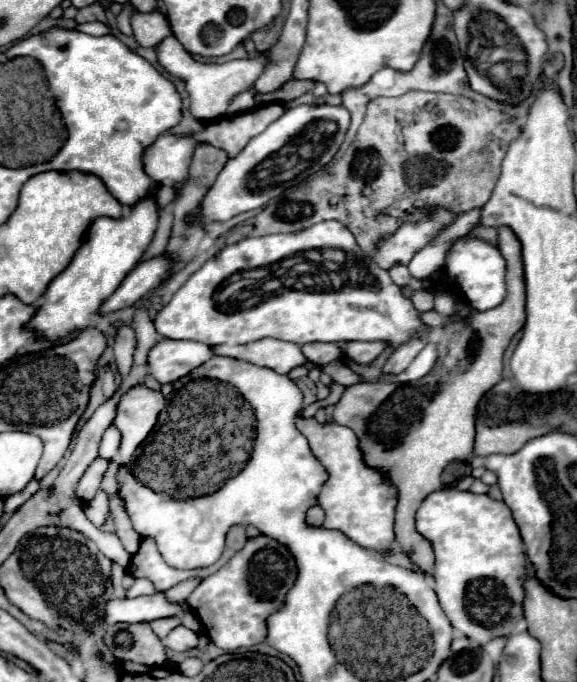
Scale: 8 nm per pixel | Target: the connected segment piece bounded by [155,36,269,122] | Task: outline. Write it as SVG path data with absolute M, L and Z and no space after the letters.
M167 36L163 38L157 46L157 60L159 64L171 74L177 76L179 80L185 82L185 90L189 94L189 112L195 120L201 122L211 122L215 118L221 118L229 106L229 102L233 100L233 96L237 92L243 92L247 88L251 88L251 84L261 76L263 66L269 62L263 54L255 60L231 60L231 62L223 62L223 64L213 64L213 62L197 62L189 52L183 50L183 46L179 44L179 40L175 36Z

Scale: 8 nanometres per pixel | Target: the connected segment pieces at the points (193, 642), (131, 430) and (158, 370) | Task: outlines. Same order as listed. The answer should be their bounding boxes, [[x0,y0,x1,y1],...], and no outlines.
[[163,626,199,652],[113,384,165,450],[149,338,213,384]]

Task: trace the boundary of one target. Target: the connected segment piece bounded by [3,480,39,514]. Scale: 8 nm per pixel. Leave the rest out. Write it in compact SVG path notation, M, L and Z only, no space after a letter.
M31 480L21 492L5 498L5 502L3 502L3 512L7 512L7 514L15 512L23 502L27 502L27 500L37 492L37 488L39 488L39 480Z

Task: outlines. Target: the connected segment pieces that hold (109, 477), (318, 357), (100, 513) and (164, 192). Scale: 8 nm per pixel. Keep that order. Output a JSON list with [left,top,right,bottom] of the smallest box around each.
[[101,462,123,496],[303,344,345,364],[85,488,109,526],[157,186,177,208]]

